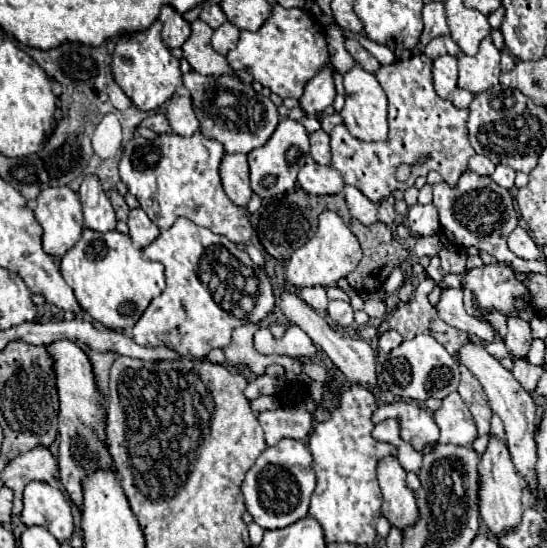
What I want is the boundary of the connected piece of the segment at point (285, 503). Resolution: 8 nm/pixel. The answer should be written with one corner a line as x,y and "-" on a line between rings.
283,438
277,446
267,448
253,468
247,472
247,478
241,486
245,496
247,512
253,520
265,530
285,528
307,516
309,498
315,490
315,472
313,472
313,456
309,448
293,438

